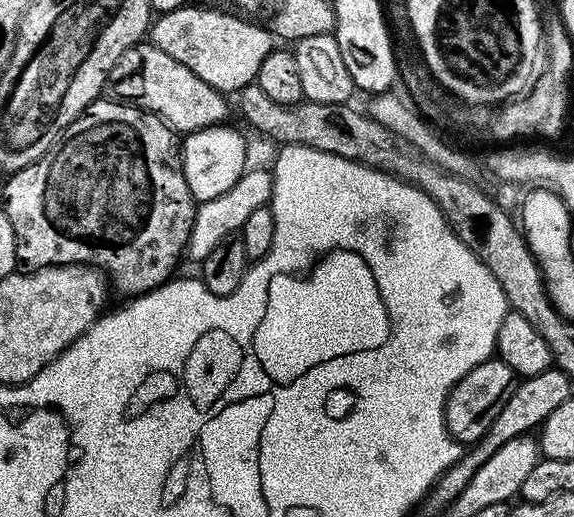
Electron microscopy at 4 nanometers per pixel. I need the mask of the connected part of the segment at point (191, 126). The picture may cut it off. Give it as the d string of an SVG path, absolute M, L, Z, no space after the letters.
M148 40L137 42L120 57L110 72L108 86L113 99L147 110L149 114L157 114L184 136L229 121L229 99L220 91L210 88L206 80L198 80L198 76L194 76L186 64L178 64L174 56L166 56L162 48L152 45Z

